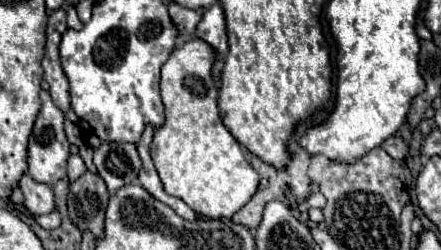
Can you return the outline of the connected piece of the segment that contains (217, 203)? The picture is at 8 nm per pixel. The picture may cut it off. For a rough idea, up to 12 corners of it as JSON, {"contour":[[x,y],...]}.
{"contour":[[212,47],[162,65],[150,157],[168,195],[230,219],[260,177],[216,107]]}

